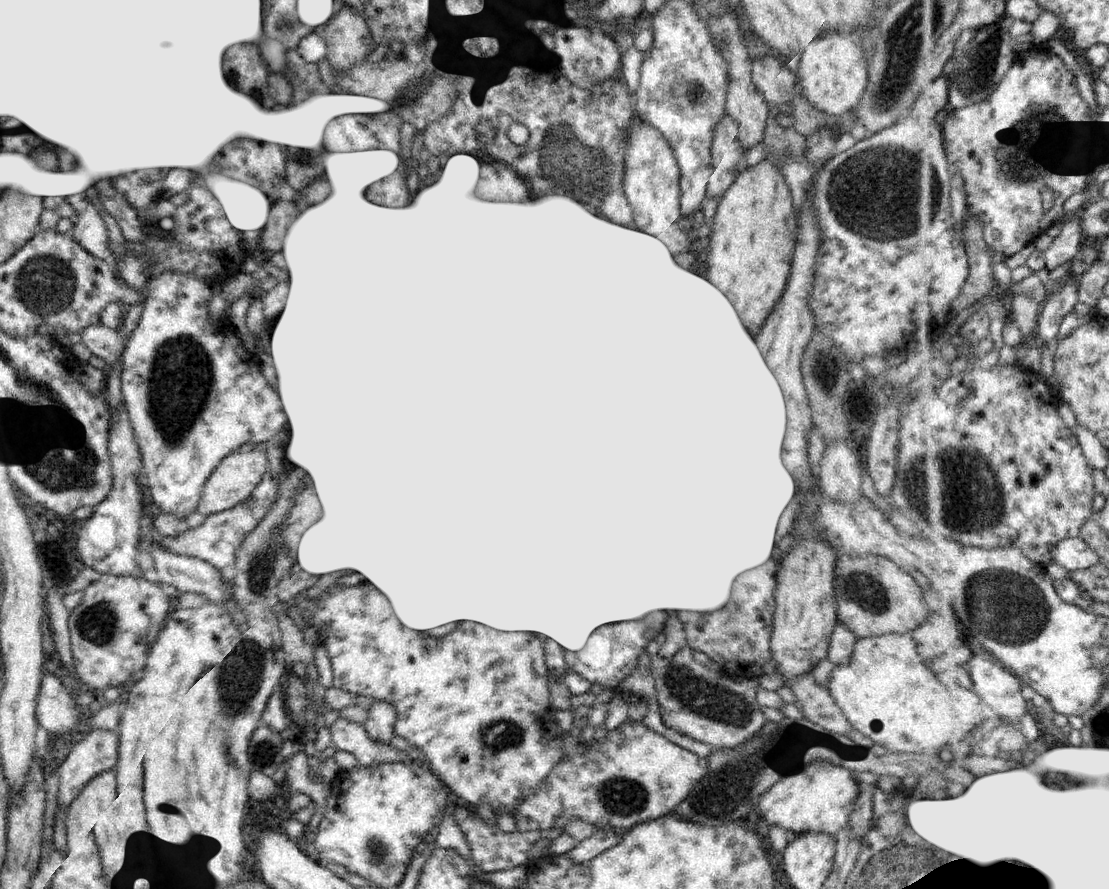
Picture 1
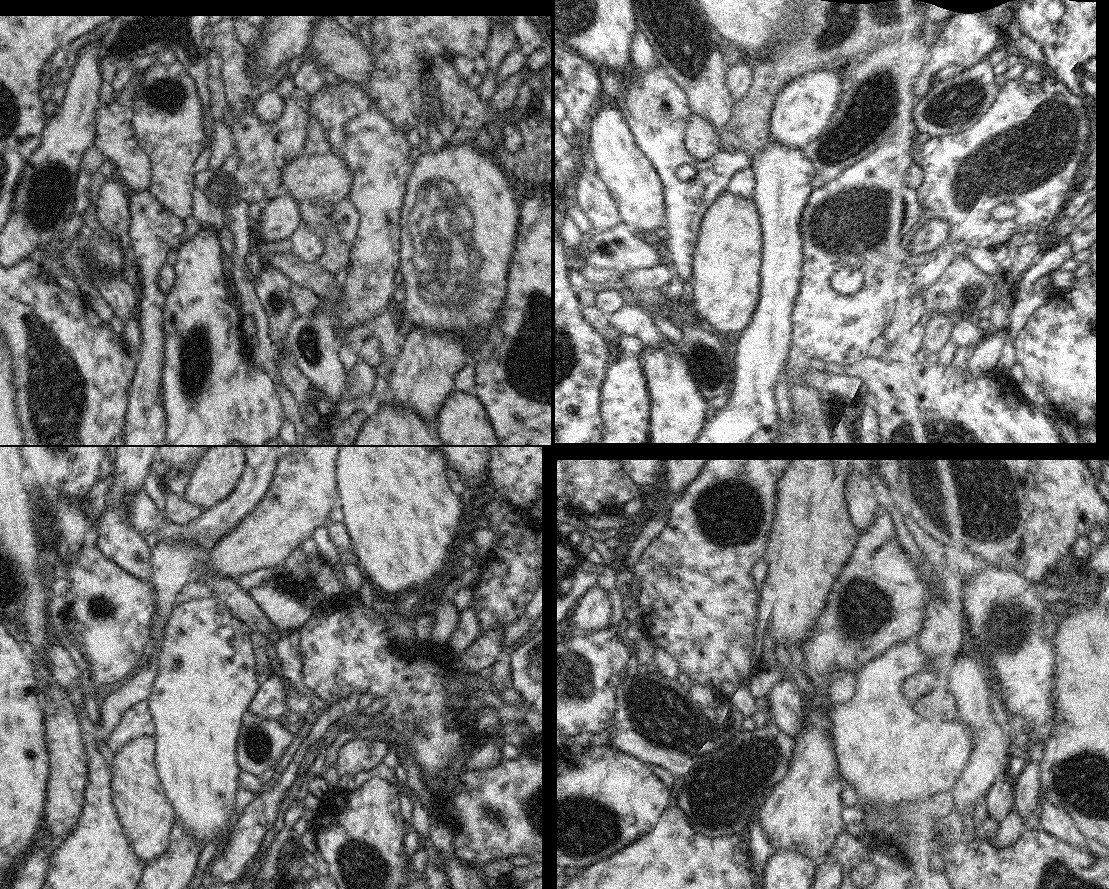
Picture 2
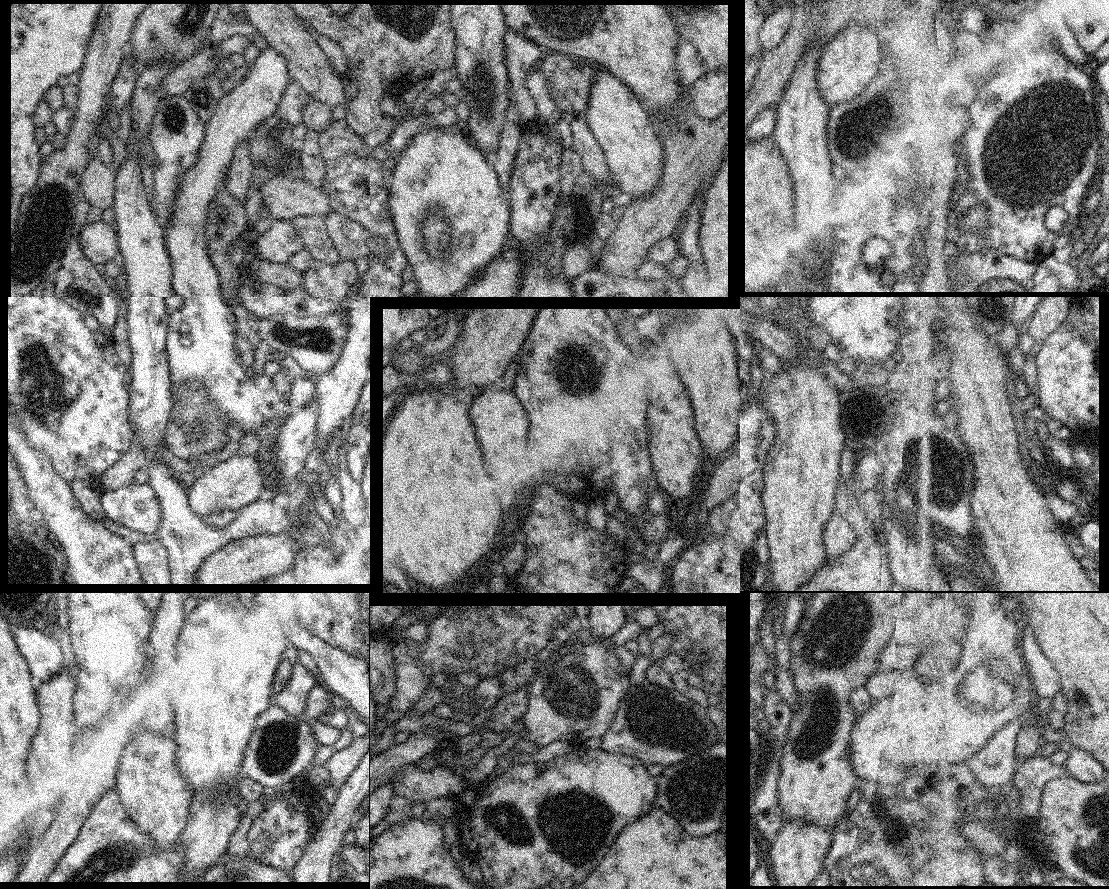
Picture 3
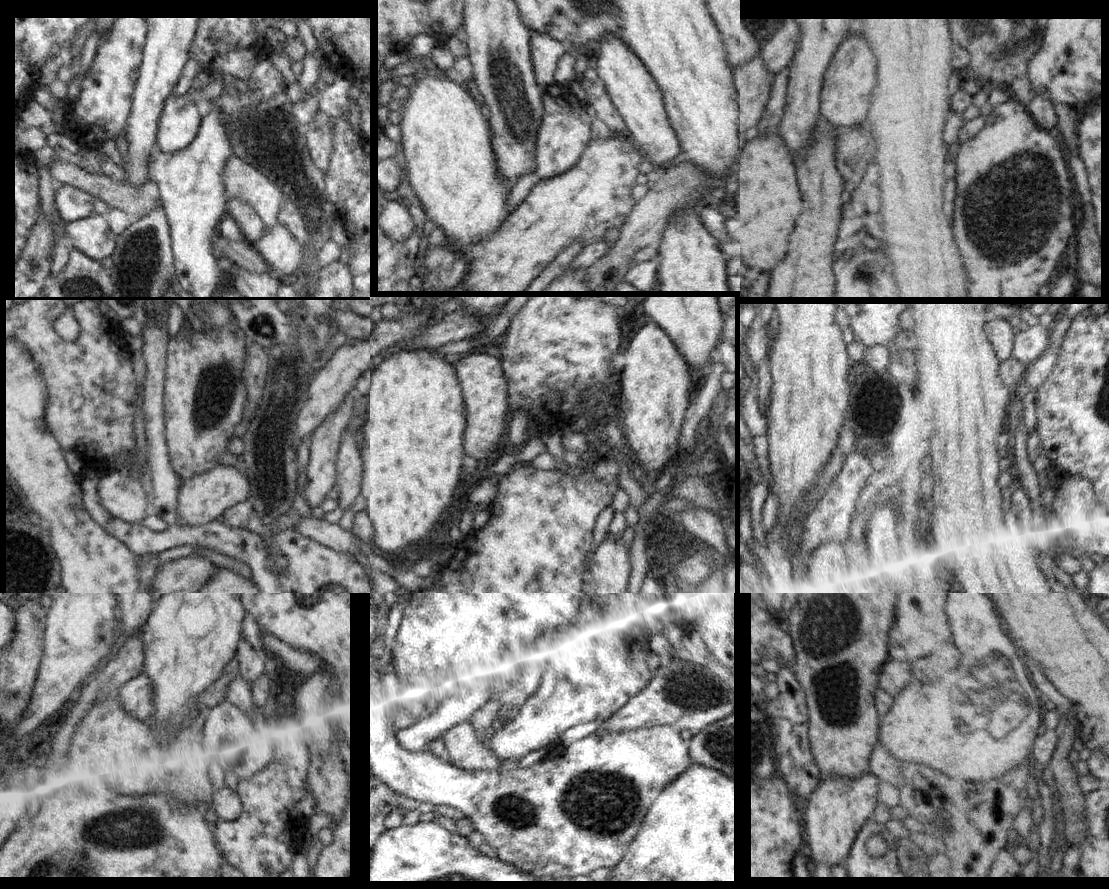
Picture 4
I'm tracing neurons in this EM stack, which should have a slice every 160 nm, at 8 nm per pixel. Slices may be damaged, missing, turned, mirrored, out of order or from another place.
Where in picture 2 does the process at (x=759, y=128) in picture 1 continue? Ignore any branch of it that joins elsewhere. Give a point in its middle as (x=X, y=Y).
(x=701, y=138)

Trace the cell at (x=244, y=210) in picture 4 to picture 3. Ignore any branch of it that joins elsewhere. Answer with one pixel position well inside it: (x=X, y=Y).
(x=242, y=172)

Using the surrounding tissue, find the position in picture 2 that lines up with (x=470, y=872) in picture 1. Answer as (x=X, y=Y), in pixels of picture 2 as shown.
(x=429, y=884)

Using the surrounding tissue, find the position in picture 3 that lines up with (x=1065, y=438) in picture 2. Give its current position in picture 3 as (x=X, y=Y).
(x=1068, y=450)

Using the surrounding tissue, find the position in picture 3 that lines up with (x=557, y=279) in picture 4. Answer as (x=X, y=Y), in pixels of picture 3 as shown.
(x=561, y=321)

